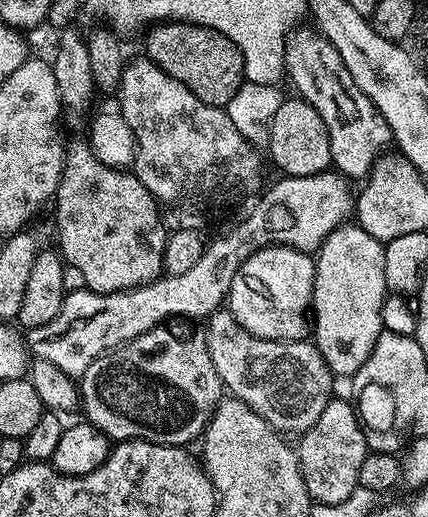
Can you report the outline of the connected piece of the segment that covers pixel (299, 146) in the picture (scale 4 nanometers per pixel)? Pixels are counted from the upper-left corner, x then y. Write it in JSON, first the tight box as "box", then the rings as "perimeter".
{"box":[266,97,331,177],"perimeter":[[[291,97],[283,99],[280,109],[273,115],[266,150],[269,150],[275,166],[285,177],[311,177],[331,167],[331,139],[328,138],[328,128],[316,108],[302,97]]]}

